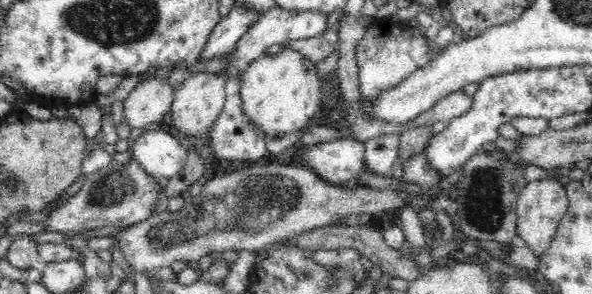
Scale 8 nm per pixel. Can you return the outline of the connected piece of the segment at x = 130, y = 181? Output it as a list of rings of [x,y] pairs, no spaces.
[[[132,158],[122,165],[112,159],[107,167],[91,173],[84,186],[74,196],[51,211],[45,221],[46,232],[77,233],[83,230],[102,228],[103,226],[130,226],[141,223],[154,214],[153,208],[158,201],[161,188],[150,173]]]

